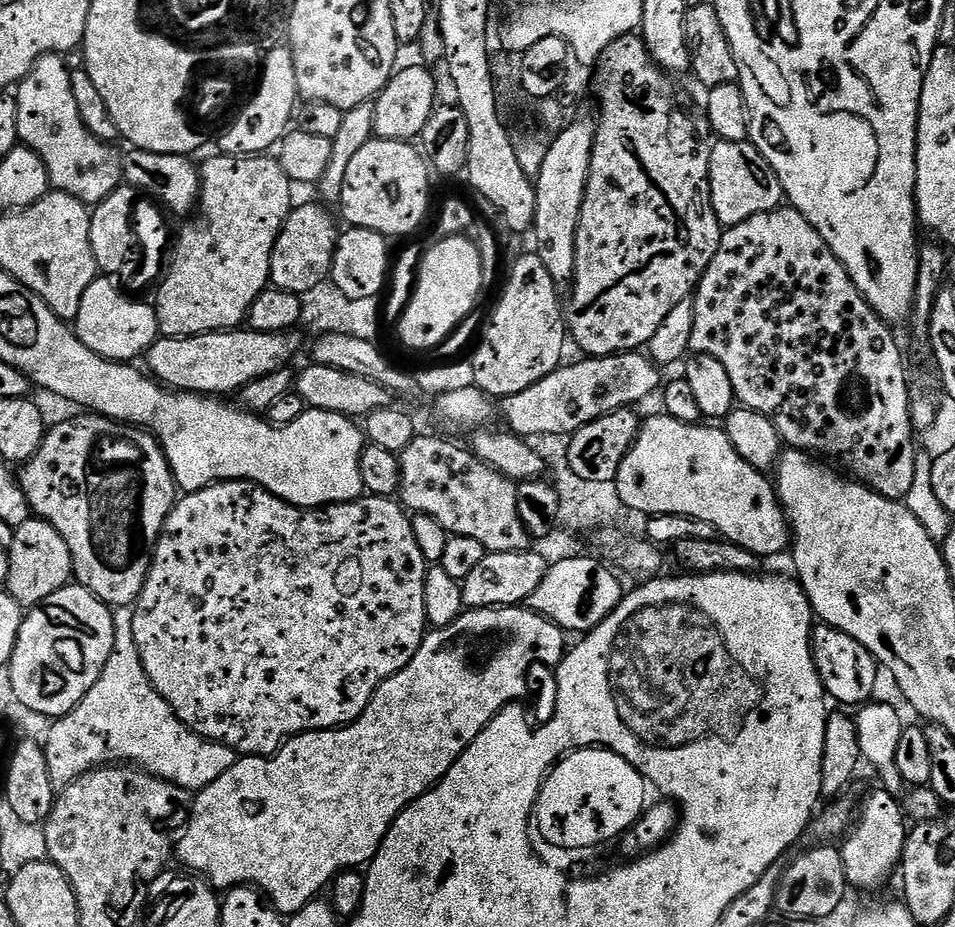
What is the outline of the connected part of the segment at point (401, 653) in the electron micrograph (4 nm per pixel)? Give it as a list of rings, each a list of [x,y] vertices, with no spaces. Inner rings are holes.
[[[221,480],[218,484],[212,484],[209,488],[203,488],[197,492],[181,495],[168,521],[164,523],[164,532],[160,535],[160,541],[156,543],[156,552],[152,555],[152,565],[148,571],[148,577],[144,583],[144,589],[140,599],[134,605],[132,621],[134,622],[134,642],[138,646],[138,654],[142,658],[142,666],[153,683],[154,690],[174,710],[176,719],[186,727],[197,732],[198,735],[214,741],[216,744],[225,744],[237,754],[245,756],[270,756],[280,750],[280,745],[291,740],[293,736],[299,736],[302,732],[323,732],[325,728],[343,728],[353,724],[366,710],[366,706],[372,701],[372,695],[378,690],[378,686],[384,680],[389,680],[394,674],[403,670],[414,658],[416,651],[426,635],[429,627],[426,618],[426,594],[424,593],[424,576],[428,573],[429,565],[422,558],[422,550],[418,550],[418,542],[414,538],[412,521],[409,513],[395,499],[387,496],[365,495],[358,500],[351,500],[348,504],[329,504],[327,508],[319,512],[307,508],[296,508],[284,500],[280,500],[273,492],[268,492],[248,480]]]

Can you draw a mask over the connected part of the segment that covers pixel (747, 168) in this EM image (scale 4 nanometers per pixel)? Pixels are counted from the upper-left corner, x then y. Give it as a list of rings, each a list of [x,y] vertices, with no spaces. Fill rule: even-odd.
[[[720,140],[713,143],[708,181],[714,214],[725,229],[746,222],[746,218],[754,218],[754,214],[773,212],[786,200],[778,174],[774,174],[766,158],[762,158],[762,154],[750,142]]]

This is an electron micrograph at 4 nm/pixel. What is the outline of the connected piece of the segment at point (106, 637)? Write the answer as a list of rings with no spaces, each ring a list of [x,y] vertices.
[[[69,582],[62,590],[50,594],[50,598],[46,598],[35,608],[27,609],[12,661],[7,666],[14,695],[18,701],[22,702],[23,706],[28,706],[30,710],[36,710],[42,715],[53,718],[59,718],[74,711],[86,698],[94,682],[98,682],[114,650],[113,615],[113,609],[109,605],[103,604],[98,597],[90,594],[90,590],[86,590],[81,584],[75,582]]]

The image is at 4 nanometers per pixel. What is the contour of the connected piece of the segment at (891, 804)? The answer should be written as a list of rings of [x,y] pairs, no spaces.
[[[877,790],[868,796],[864,809],[859,809],[858,823],[847,833],[846,839],[840,848],[842,866],[846,870],[846,878],[853,889],[861,888],[868,892],[879,884],[884,884],[892,875],[897,875],[904,858],[904,847],[910,828],[906,823],[902,804],[890,793]]]

